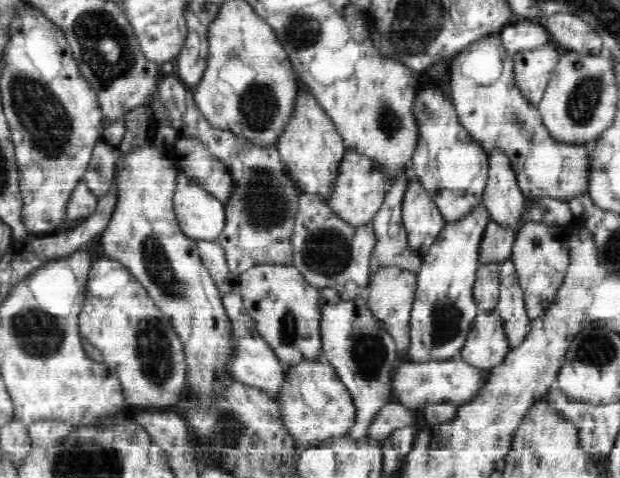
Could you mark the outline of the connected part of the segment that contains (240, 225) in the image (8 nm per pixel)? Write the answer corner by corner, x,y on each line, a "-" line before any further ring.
175,72
159,77
158,84
155,88
156,92
151,97
151,101
145,104
149,105
152,101
159,101
165,108
166,114
160,119
156,118
156,125
170,123
178,131
180,136
196,137
209,149
213,157
228,165
228,171
233,177
237,177
237,193
232,193
233,201
229,200
229,205
224,205
225,217
228,220
225,223
223,231
215,239
224,249
230,273
234,276
239,276
244,271
252,269
259,264
293,266
293,252
291,251
289,241
294,230
294,214
297,213
299,196
302,192
287,174
286,167
282,163
282,159
275,145
258,146
241,135
235,135
229,130
214,126
201,113
195,98
193,98
192,89
182,82

